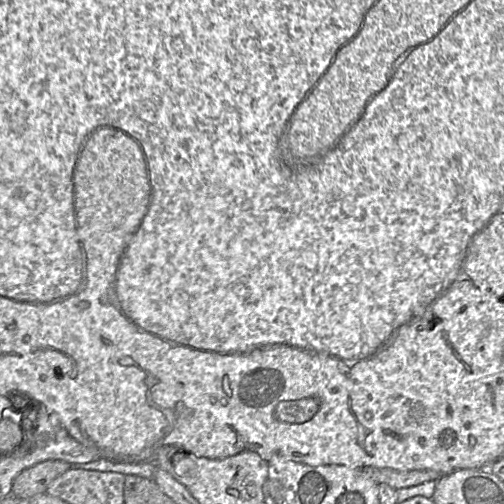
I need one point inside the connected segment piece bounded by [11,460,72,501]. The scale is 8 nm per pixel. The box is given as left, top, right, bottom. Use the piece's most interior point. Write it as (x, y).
(34, 480)

